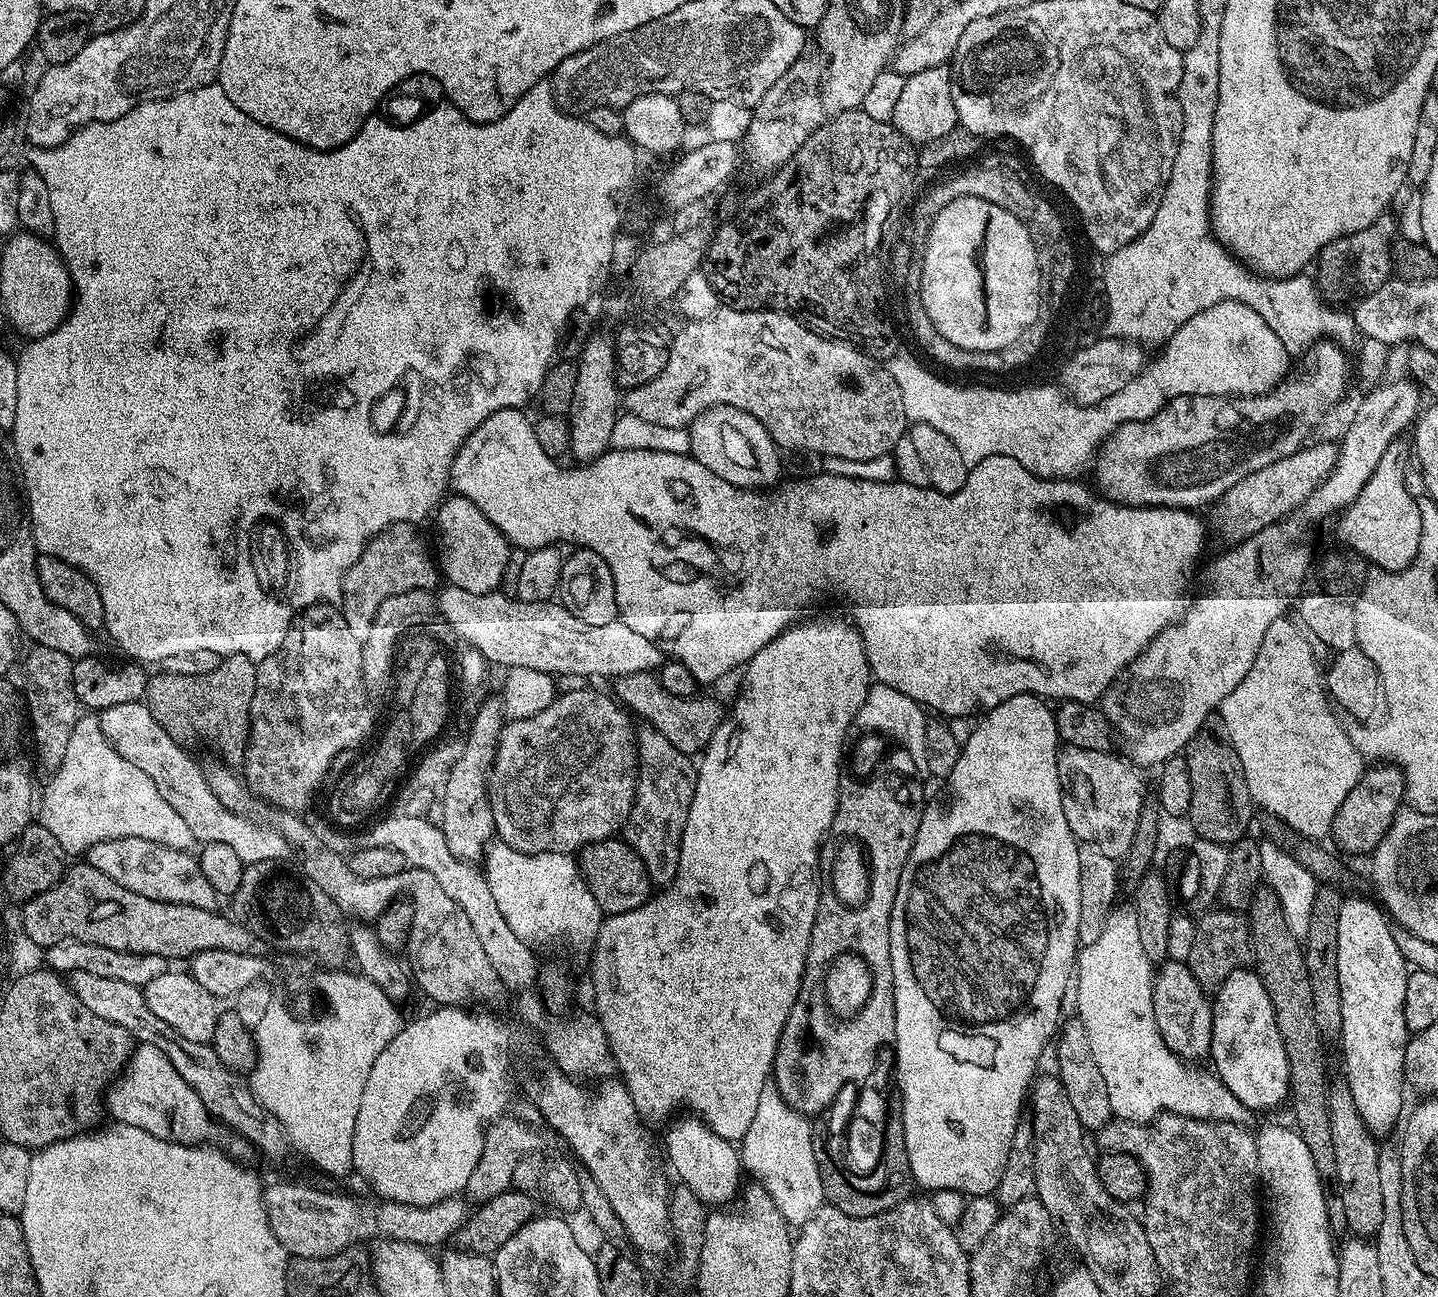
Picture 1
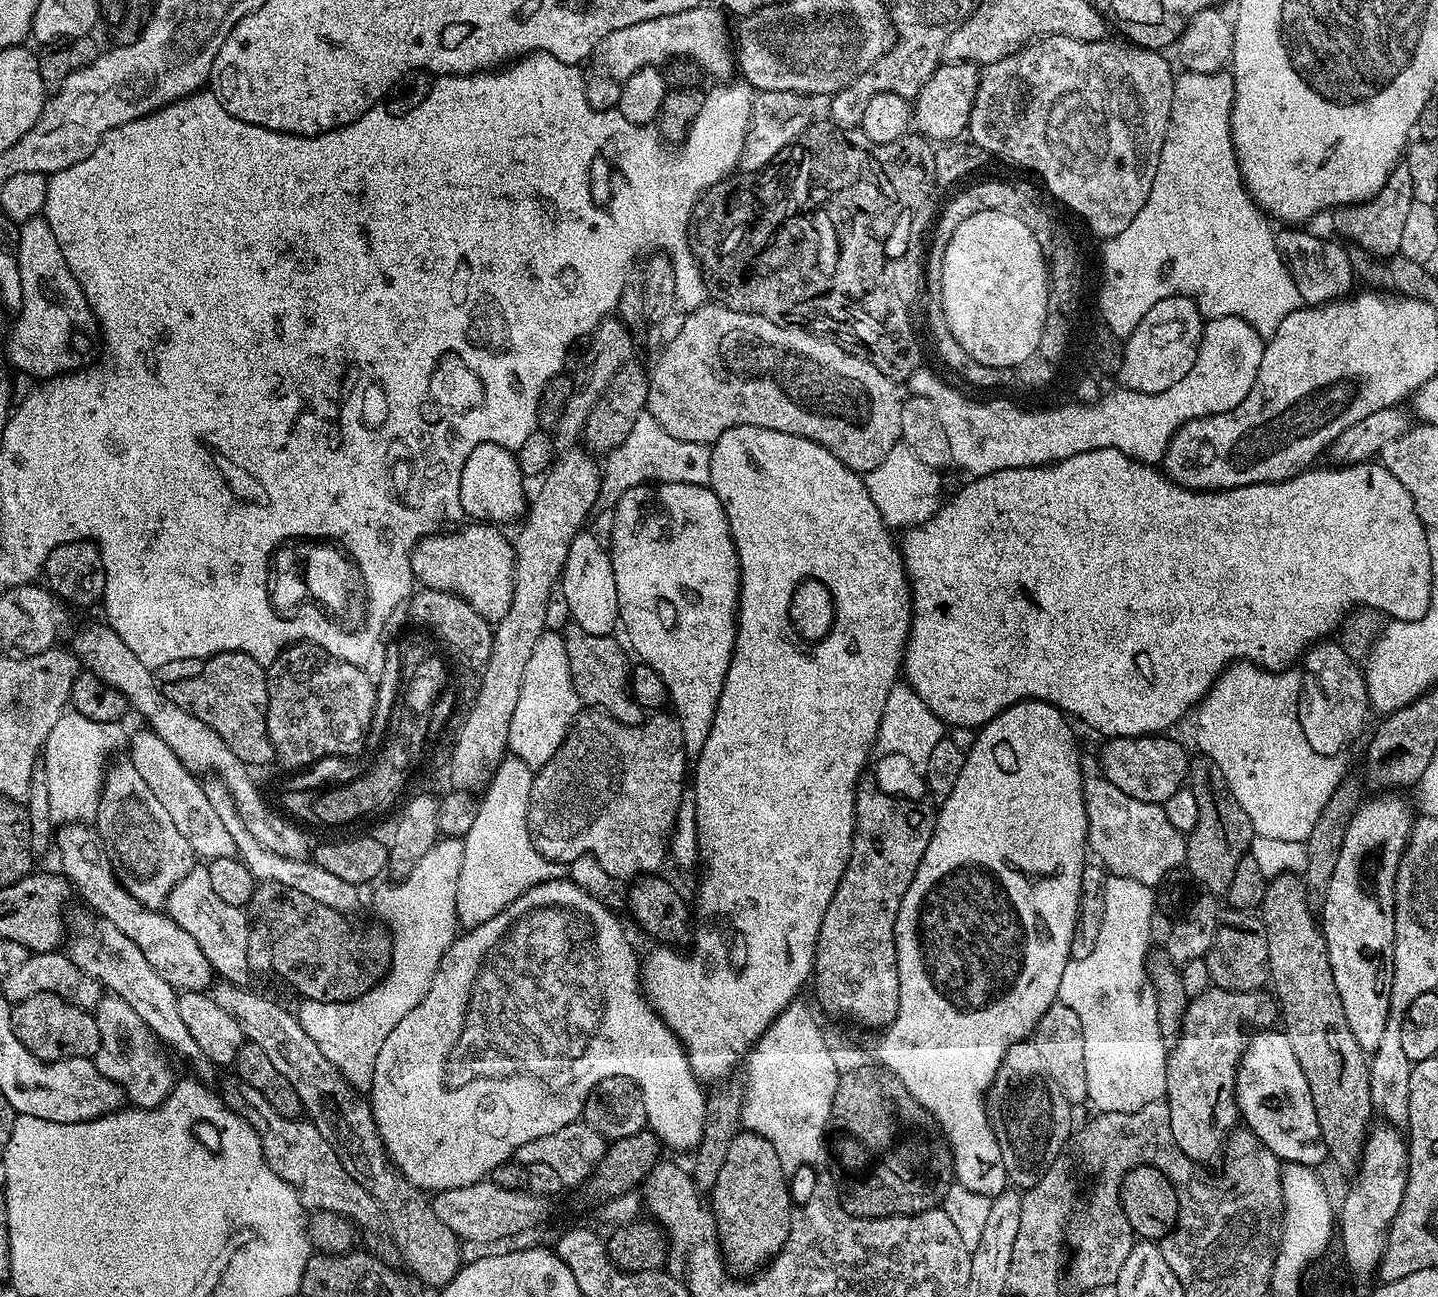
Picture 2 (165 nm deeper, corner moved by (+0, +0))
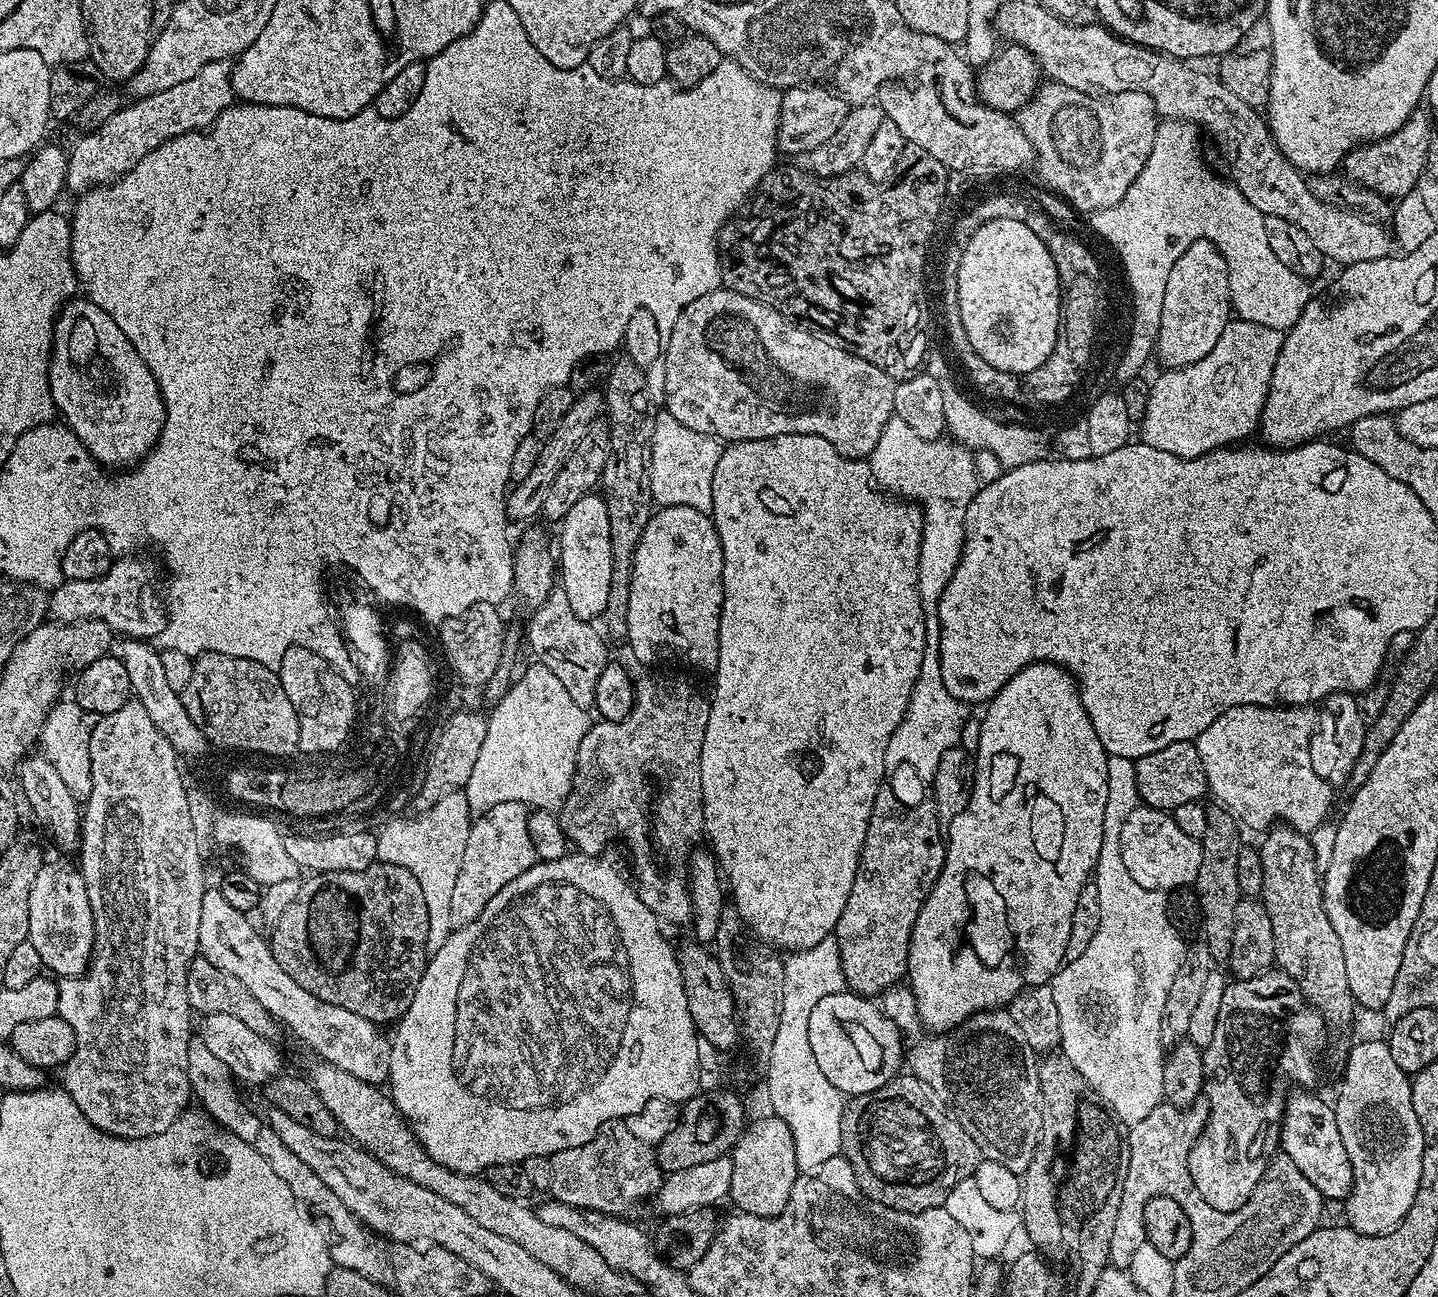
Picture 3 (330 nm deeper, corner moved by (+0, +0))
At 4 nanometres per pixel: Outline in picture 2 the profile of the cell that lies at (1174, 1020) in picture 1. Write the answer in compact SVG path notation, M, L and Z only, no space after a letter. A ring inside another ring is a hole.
M1210 986L1202 994L1191 997L1182 1022L1180 1037L1171 1045L1166 1066L1166 1122L1176 1132L1181 1148L1191 1153L1197 1161L1215 1156L1222 1143L1228 1142L1240 1120L1240 1107L1236 1104L1236 1070L1244 1053L1246 1035L1240 1027L1253 1024L1253 1029L1268 1030L1278 1020L1278 1004L1267 991L1231 992Z

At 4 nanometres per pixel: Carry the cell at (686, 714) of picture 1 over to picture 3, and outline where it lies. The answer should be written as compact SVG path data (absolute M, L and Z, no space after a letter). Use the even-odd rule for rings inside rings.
M563 587L553 588L552 593L542 603L535 605L531 612L532 617L528 620L528 644L536 655L533 657L554 672L575 705L591 709L594 686L598 686L602 670L610 663L608 648L604 645L605 637L600 637L589 621L574 614Z

